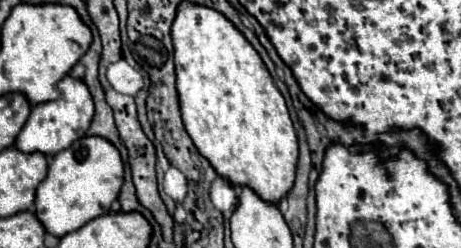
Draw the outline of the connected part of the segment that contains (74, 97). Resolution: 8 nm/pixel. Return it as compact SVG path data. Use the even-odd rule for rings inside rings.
M66 75L58 83L58 89L62 91L62 99L38 103L32 107L26 125L22 127L22 131L16 137L18 149L26 149L26 153L30 153L30 149L42 149L42 153L54 155L54 153L70 147L78 137L82 137L88 131L92 115L94 115L94 101L92 101L92 95L90 95L86 83L82 79Z

